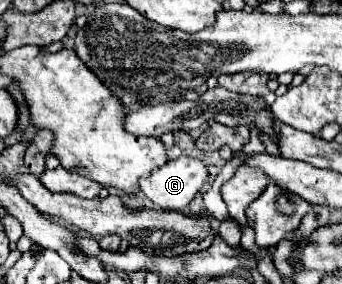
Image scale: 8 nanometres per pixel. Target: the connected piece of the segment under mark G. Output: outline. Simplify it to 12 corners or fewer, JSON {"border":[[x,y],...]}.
{"border":[[181,155],[139,179],[157,207],[183,211],[207,167]]}

